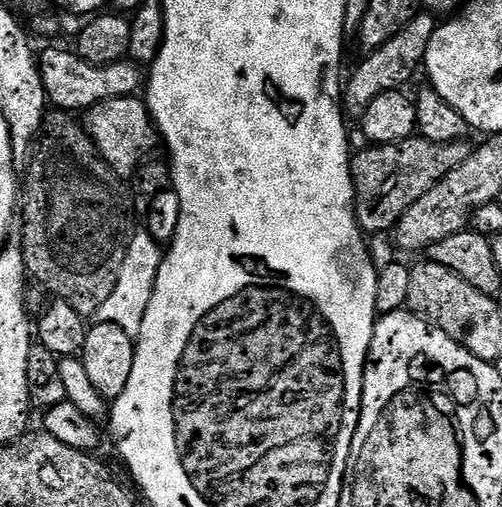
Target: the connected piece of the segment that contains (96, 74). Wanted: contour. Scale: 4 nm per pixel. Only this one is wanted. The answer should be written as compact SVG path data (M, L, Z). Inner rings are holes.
M40 50L38 65L42 84L46 88L46 96L49 103L57 110L69 112L87 112L94 104L102 100L114 100L115 98L130 98L141 89L141 67L131 60L95 66L87 62L79 54L68 50Z

